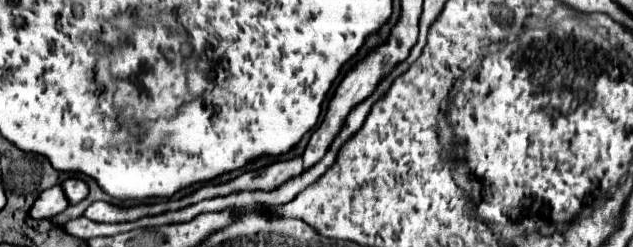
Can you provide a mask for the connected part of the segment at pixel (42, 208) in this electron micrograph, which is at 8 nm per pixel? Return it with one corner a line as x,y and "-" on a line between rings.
55,185
47,191
43,191
35,205
31,207
31,217
35,219
51,219
55,215
59,215
61,211
65,211
69,207
69,201
61,189
61,185

